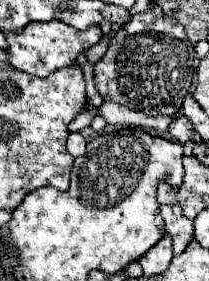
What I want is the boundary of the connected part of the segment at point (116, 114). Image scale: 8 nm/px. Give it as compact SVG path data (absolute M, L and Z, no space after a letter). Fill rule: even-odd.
M102 102L102 106L96 108L98 110L98 116L102 116L108 124L114 124L114 126L130 126L130 128L142 128L142 130L156 130L156 132L164 132L168 130L168 124L170 120L174 120L178 114L174 114L172 118L170 116L148 116L144 112L138 112L138 110L132 110L132 108L126 108L122 104L114 104L114 102Z

